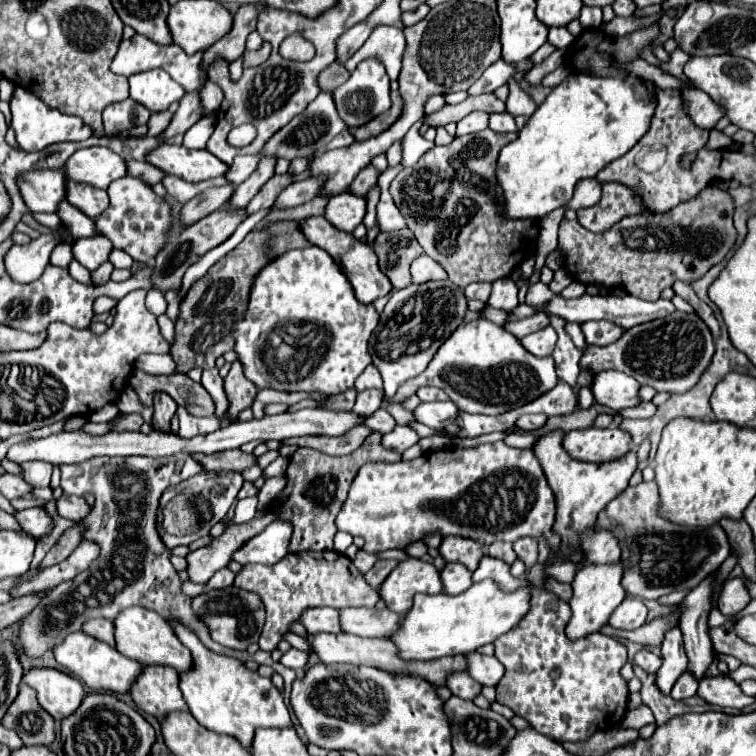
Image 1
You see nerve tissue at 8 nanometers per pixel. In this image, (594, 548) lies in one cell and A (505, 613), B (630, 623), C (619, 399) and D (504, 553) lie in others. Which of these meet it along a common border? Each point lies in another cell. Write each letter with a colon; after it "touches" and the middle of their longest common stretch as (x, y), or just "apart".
A: apart
B: apart
C: apart
D: apart

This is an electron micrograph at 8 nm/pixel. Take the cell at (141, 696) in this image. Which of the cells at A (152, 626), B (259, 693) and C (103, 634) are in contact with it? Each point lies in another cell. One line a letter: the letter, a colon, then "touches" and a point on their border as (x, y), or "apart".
A: touches (163, 664)
B: touches (182, 693)
C: apart

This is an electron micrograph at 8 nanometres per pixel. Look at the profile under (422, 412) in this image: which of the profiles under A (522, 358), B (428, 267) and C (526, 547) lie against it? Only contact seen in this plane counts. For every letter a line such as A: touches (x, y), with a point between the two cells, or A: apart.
A: touches (455, 403)
B: apart
C: apart

